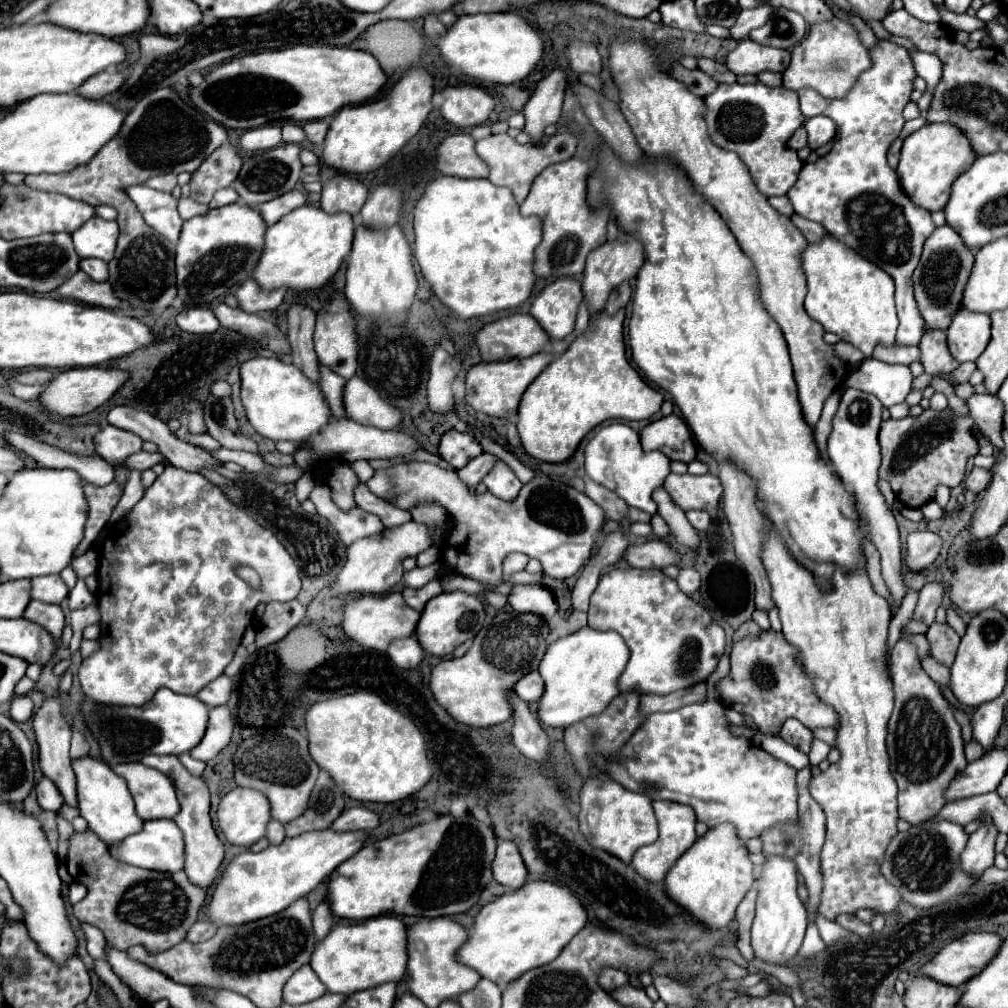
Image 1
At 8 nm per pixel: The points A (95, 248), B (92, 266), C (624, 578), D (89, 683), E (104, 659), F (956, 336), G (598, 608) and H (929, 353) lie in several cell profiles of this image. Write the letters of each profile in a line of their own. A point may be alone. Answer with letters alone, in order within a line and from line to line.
A
B
C G
D E
F
H

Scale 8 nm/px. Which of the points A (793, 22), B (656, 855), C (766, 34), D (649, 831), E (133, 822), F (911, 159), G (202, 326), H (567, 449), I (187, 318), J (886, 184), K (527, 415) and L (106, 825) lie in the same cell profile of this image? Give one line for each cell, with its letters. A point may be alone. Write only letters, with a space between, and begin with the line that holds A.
A C
B
D
E L
F
G I
H K
J

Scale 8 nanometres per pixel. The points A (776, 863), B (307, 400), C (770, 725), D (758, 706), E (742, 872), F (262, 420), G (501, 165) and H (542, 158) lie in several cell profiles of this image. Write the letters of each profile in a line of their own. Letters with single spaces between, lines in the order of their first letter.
A
B F
C D
E
G H

